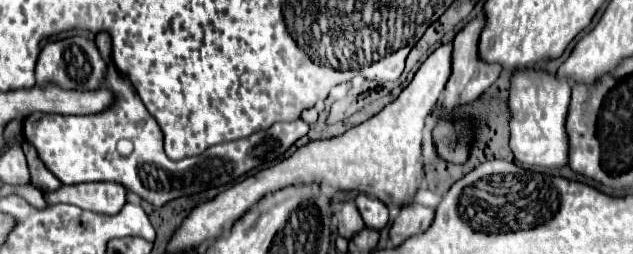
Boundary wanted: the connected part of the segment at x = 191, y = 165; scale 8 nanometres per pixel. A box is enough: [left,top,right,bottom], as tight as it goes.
[24,63,308,207]

